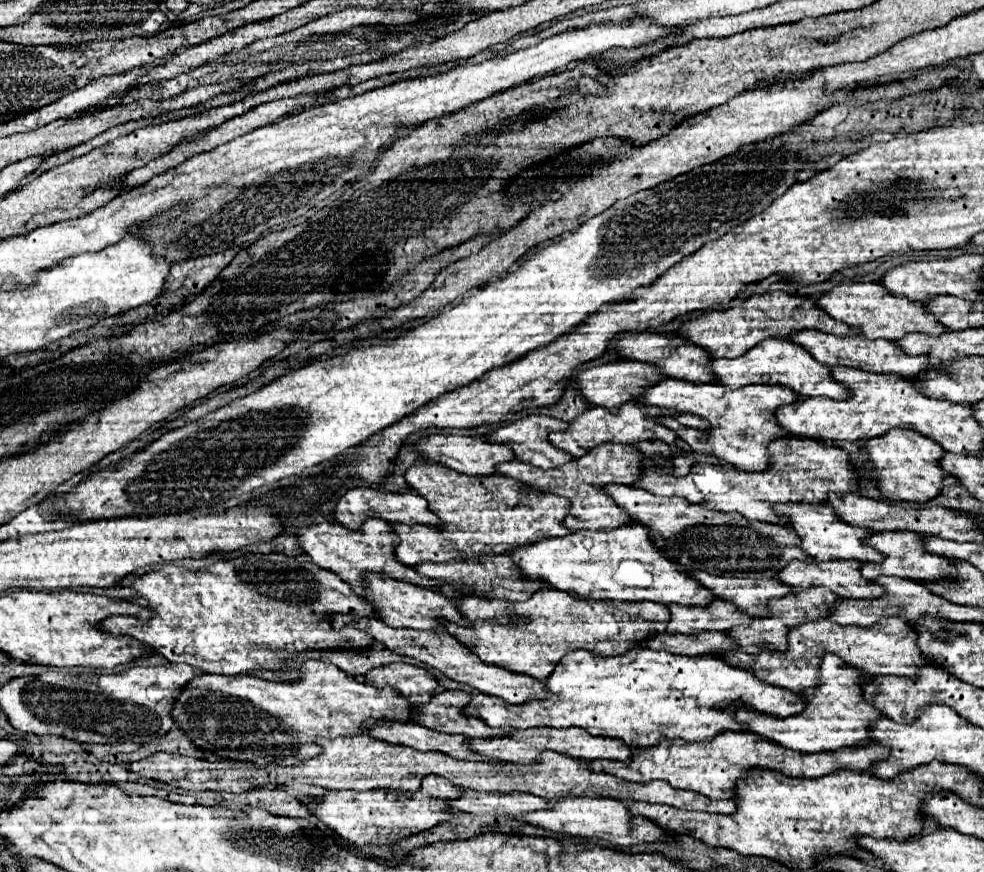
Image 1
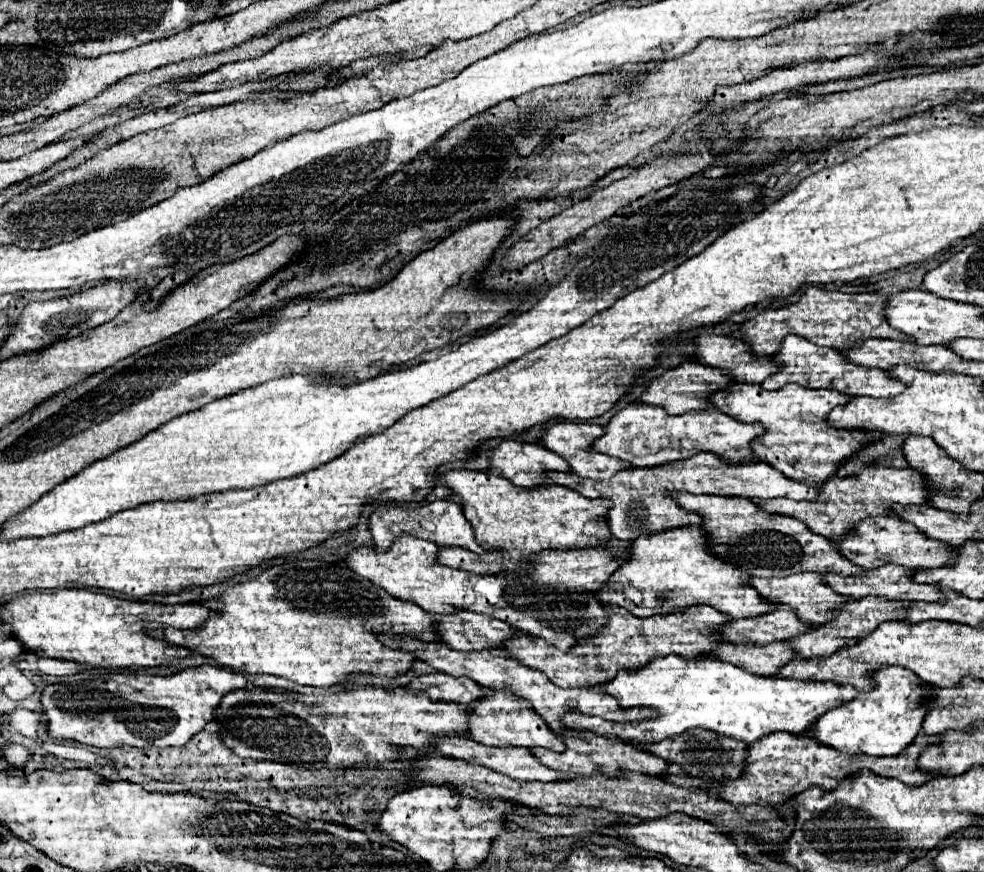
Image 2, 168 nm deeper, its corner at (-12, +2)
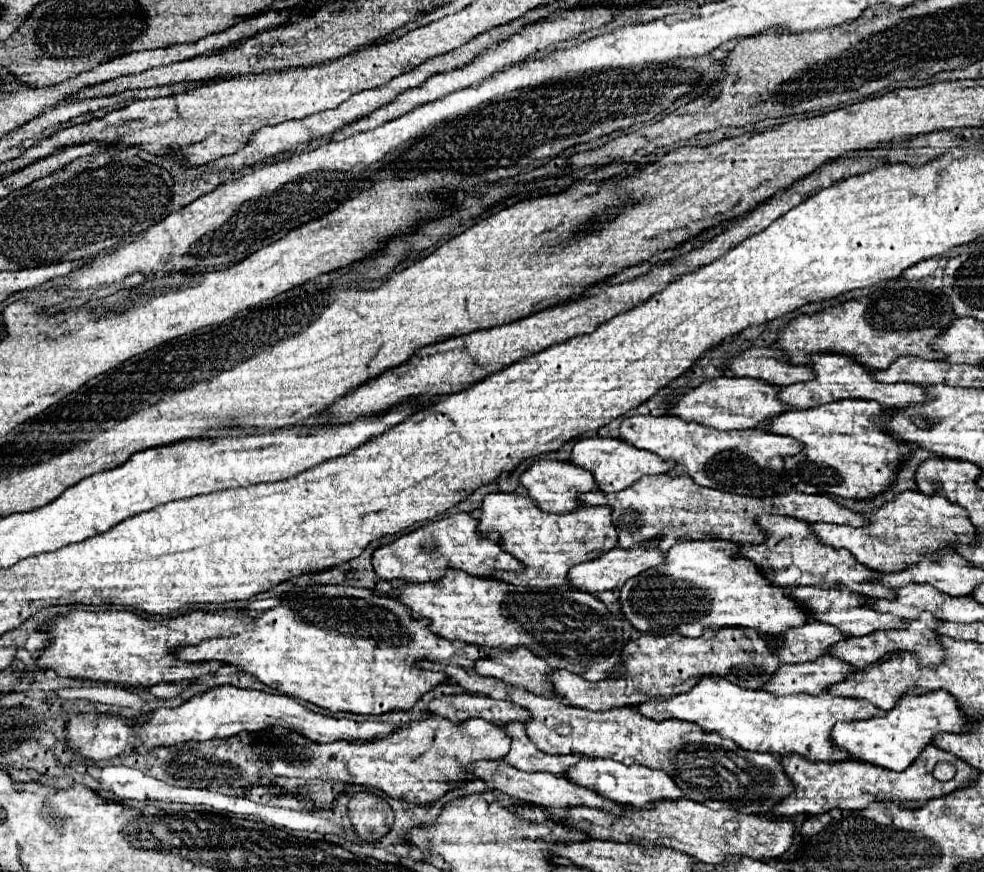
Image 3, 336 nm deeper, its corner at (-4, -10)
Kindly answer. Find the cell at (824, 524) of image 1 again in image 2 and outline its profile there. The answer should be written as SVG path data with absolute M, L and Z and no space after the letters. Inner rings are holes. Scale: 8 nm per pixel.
M870 517L868 521L864 521L864 525L858 525L858 529L850 533L850 537L836 541L836 547L848 561L864 569L878 569L886 563L896 563L908 569L934 569L956 563L956 553L948 543L926 537L912 523L900 521L898 517Z

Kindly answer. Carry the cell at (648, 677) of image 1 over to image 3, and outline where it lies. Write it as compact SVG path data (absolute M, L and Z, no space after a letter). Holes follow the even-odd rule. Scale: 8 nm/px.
M700 677L694 689L688 693L678 693L676 697L658 697L644 705L634 705L644 717L662 721L662 719L680 719L700 725L706 733L718 733L720 737L732 739L738 747L758 753L776 753L790 755L798 753L810 761L844 761L846 753L838 751L832 745L830 729L838 721L856 721L884 715L882 709L874 707L868 701L856 701L848 697L836 697L830 693L808 695L770 695L766 691L742 689L730 683L724 677Z

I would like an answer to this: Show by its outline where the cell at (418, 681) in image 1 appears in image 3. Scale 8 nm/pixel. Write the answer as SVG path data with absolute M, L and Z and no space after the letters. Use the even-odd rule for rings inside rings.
M458 693L458 695L442 695L430 701L428 705L430 713L442 715L454 723L462 723L472 717L480 717L486 721L492 721L496 725L504 725L508 721L526 721L530 715L520 705L514 705L510 701L496 701L486 695L470 695L470 693Z

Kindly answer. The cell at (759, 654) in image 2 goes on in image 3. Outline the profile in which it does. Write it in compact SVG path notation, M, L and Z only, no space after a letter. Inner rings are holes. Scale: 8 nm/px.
M818 657L816 661L806 663L786 663L768 677L764 683L764 691L772 695L790 695L790 693L822 693L828 685L838 683L842 677L848 677L854 671L852 665L834 659L834 657Z

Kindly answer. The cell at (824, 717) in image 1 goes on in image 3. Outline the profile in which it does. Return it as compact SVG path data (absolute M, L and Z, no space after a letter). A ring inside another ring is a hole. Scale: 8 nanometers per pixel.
M916 689L908 691L898 699L894 709L886 711L882 717L870 717L866 721L848 721L836 723L832 727L832 741L840 751L846 751L852 759L886 767L892 771L904 771L920 751L932 741L936 733L942 731L964 731L966 715L956 705L956 699L946 691L926 691L918 693Z

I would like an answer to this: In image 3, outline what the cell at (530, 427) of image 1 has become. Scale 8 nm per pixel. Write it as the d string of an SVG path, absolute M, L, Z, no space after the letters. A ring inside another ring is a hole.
M588 437L588 439L576 441L572 447L572 453L570 453L570 463L590 471L594 475L600 491L604 491L604 483L612 485L610 491L622 491L622 489L630 487L632 483L636 483L638 479L642 479L644 475L660 475L674 467L672 461L662 461L658 455L654 455L650 451L640 451L640 449L628 445L620 439L612 439L612 437L602 437L602 439Z

